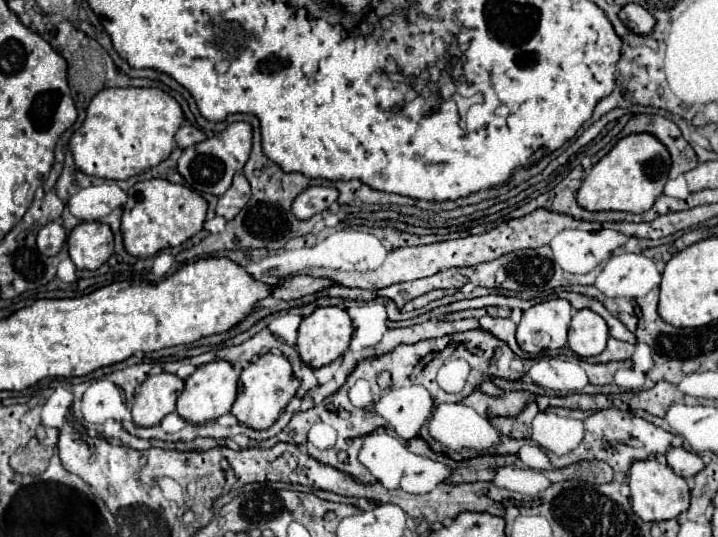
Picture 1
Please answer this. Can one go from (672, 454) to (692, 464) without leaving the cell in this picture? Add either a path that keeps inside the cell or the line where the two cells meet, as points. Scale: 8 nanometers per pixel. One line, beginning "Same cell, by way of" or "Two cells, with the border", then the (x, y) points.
Same cell, by way of (682, 464)

